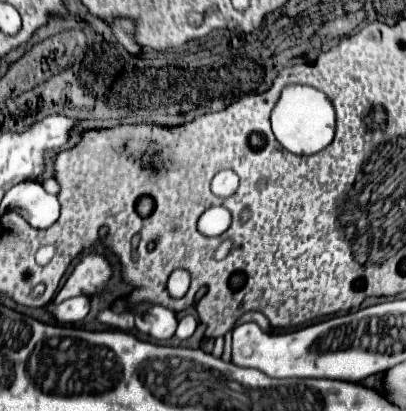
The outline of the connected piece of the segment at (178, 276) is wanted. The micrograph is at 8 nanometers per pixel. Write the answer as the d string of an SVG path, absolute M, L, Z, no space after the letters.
M174 271L168 279L168 291L172 297L182 297L186 291L188 291L188 285L190 285L190 275L188 271Z

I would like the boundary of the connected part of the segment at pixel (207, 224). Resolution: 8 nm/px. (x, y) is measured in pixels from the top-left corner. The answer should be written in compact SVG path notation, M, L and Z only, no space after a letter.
M213 206L206 209L198 219L198 231L204 237L218 237L230 227L230 223L232 223L230 211L223 206Z

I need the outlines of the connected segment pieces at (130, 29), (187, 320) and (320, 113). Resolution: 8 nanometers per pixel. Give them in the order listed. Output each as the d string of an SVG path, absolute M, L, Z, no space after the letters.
M114 19L110 23L112 35L118 39L118 43L130 53L130 55L140 55L142 47L136 41L136 23L132 19Z
M184 315L178 323L178 329L176 329L176 337L178 339L188 339L196 329L196 319L192 315Z
M286 85L276 101L272 115L272 131L278 143L294 155L314 155L334 141L336 111L328 95L310 85Z

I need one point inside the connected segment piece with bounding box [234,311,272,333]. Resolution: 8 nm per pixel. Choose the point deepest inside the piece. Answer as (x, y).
(256, 316)

